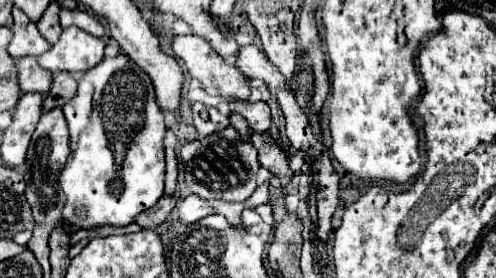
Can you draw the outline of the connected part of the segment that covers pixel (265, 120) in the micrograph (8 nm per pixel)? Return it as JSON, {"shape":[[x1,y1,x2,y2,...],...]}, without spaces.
{"shape":[[233,100,227,102,227,112,237,112,241,114,247,122,249,128,255,132,267,132,267,128,271,126,271,114,269,114,269,106,265,102,245,102,245,100]]}

